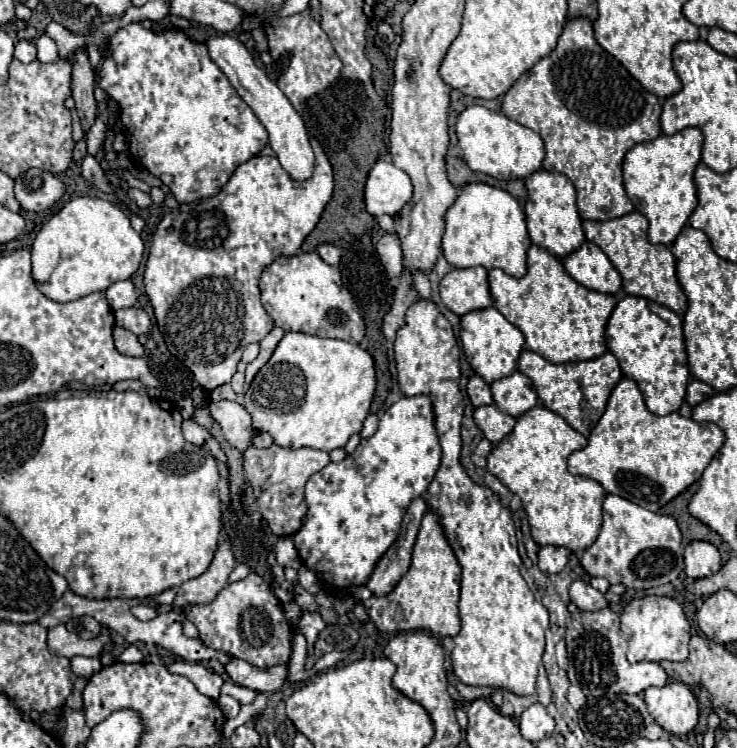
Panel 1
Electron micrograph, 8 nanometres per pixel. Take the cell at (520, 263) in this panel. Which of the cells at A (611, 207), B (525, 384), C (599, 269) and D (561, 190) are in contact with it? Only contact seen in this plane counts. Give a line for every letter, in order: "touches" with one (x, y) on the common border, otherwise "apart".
A: apart
B: apart
C: apart
D: touches (526, 224)

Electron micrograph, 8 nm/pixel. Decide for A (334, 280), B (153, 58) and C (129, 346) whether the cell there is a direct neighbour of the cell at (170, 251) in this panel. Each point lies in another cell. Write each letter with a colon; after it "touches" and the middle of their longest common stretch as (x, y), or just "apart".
A: touches (280, 256)
B: touches (230, 177)
C: apart

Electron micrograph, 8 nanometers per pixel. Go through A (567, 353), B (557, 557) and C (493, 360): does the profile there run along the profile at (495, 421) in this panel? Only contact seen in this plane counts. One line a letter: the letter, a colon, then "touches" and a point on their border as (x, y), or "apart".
A: apart
B: apart
C: apart

